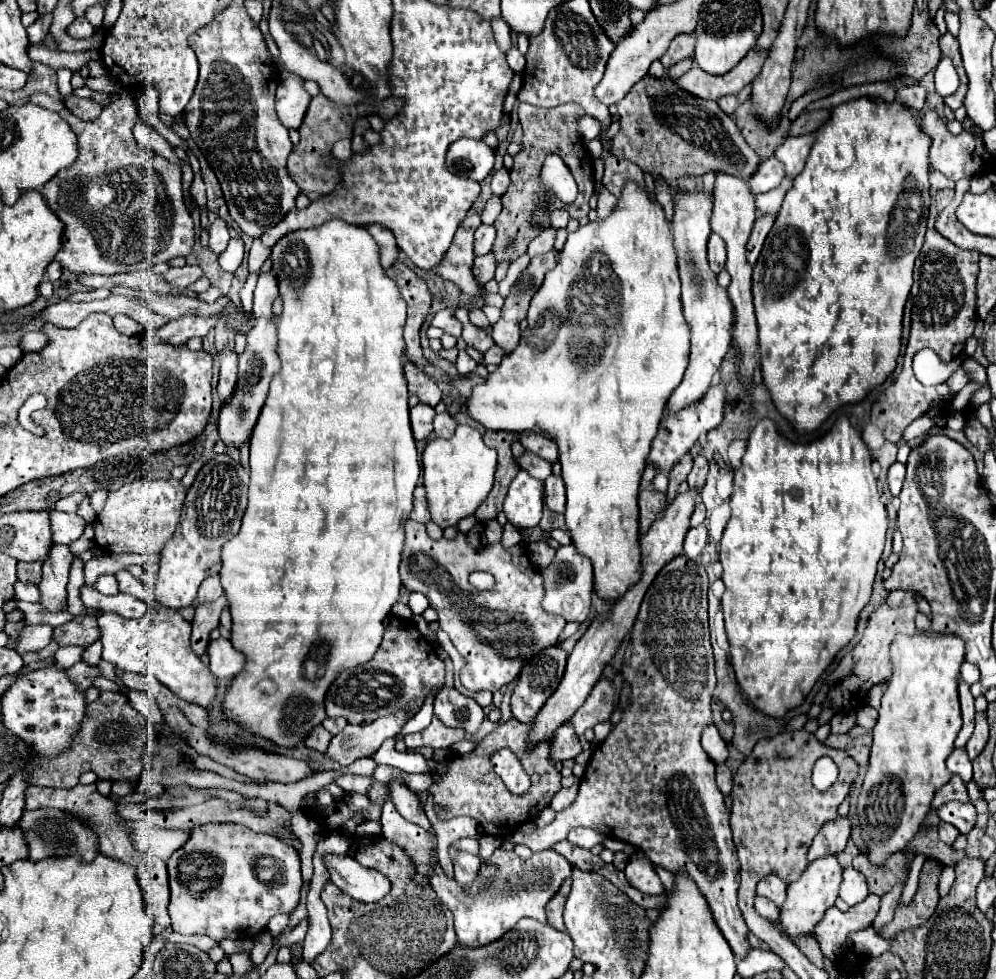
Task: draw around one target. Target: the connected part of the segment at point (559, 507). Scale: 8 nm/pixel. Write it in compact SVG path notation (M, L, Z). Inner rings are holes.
M550 476L546 482L546 506L556 512L556 514L564 514L564 506L566 506L566 488L560 476Z

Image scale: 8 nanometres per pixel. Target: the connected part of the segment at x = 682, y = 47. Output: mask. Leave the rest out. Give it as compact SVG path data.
M680 34L670 42L670 48L660 58L660 62L664 64L664 68L670 68L676 62L680 62L682 58L692 56L692 48L694 48L694 36L692 34Z

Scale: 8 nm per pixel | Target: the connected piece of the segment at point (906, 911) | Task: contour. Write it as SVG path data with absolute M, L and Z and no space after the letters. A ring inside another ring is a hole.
M928 857L922 870L924 870L924 874L920 872L918 892L914 894L910 904L898 902L894 920L882 930L882 938L888 940L890 936L894 936L894 932L898 932L902 928L920 926L922 922L926 922L934 914L938 898L940 898L938 890L936 890L936 882L938 882L938 876L942 872L942 866L938 860L932 860L932 857Z

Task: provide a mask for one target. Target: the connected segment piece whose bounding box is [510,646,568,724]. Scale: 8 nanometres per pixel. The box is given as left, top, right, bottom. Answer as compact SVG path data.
M554 646L534 656L522 668L518 684L512 694L512 714L522 724L532 724L544 702L554 694L564 674L568 654Z

